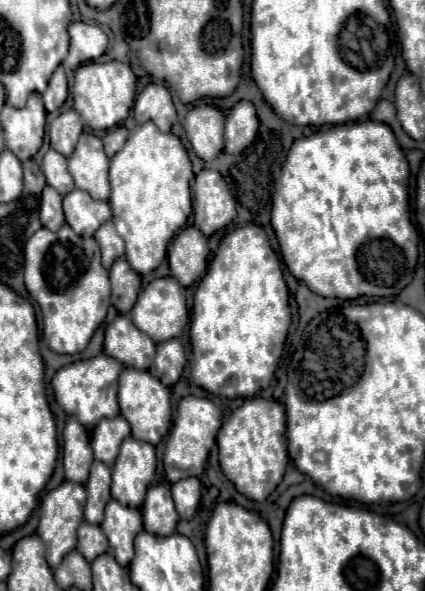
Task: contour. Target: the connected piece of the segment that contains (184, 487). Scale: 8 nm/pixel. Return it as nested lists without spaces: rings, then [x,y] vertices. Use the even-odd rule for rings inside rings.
[[[183,478],[171,486],[175,508],[183,520],[193,518],[199,500],[201,500],[201,480],[199,478]]]

